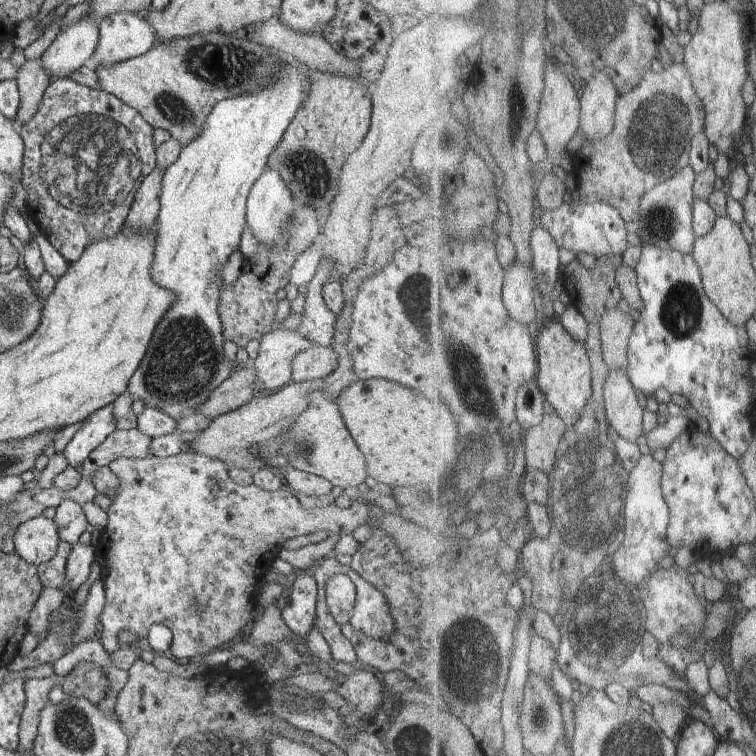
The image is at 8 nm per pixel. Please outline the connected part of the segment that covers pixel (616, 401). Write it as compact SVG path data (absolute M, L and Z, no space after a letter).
M613 371L607 382L607 409L611 425L620 436L638 442L646 436L646 408L640 404L640 390L629 373Z

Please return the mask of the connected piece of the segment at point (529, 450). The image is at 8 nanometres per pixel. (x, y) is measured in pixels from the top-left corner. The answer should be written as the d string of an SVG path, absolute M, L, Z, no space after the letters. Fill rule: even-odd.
M560 413L547 414L544 422L524 436L526 460L531 473L549 473L559 462L558 452L564 445L570 425Z

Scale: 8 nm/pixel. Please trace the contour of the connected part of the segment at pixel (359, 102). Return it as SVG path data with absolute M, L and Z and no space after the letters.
M310 70L308 72L310 94L305 98L302 108L297 110L296 116L289 124L283 139L274 147L273 153L268 159L266 168L280 173L296 204L312 207L315 211L330 206L338 192L338 176L342 170L342 164L354 150L360 148L372 120L372 101L370 96L372 87L363 84L363 79L353 79L330 73Z

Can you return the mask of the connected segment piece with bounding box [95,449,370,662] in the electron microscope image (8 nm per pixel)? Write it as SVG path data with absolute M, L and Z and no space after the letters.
M182 450L178 454L167 457L165 460L160 456L150 456L144 459L135 459L134 457L120 457L109 464L110 470L119 478L119 489L116 496L111 500L110 506L106 510L107 525L101 532L96 546L96 556L102 565L103 581L105 582L105 605L101 611L99 620L103 624L104 630L130 630L141 637L145 636L146 630L152 624L163 624L170 629L173 639L170 643L170 652L172 660L177 662L186 662L194 658L200 659L204 655L213 652L215 648L220 648L222 644L230 642L237 634L247 630L248 624L257 610L256 597L258 591L256 585L260 583L264 574L272 567L272 563L277 558L277 553L284 546L286 540L296 538L296 536L306 536L306 534L325 531L337 531L340 536L352 535L360 526L367 526L369 504L363 503L363 499L355 500L350 507L340 509L335 504L325 507L319 504L313 509L306 509L300 505L290 492L289 487L282 487L274 492L268 492L258 488L254 483L250 486L236 484L229 475L229 468L224 461L213 459L206 455L201 455L192 450Z

